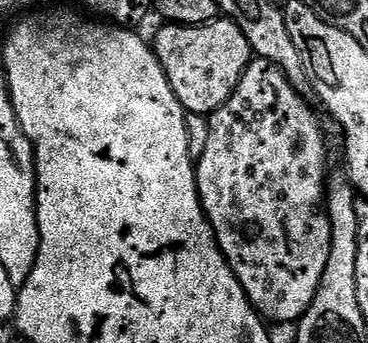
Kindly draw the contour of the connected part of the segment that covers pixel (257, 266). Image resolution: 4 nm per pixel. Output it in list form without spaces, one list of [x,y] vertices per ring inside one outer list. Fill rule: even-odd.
[[[254,58],[243,73],[235,93],[223,106],[208,116],[209,136],[207,137],[207,149],[203,149],[203,157],[196,160],[197,168],[197,192],[201,198],[201,204],[209,224],[217,238],[219,249],[223,257],[229,263],[230,269],[235,273],[239,285],[247,293],[247,297],[253,302],[253,307],[258,315],[266,320],[274,319],[277,323],[296,324],[307,313],[311,301],[315,301],[315,293],[319,289],[319,281],[323,281],[323,269],[327,269],[327,256],[331,254],[331,225],[329,216],[323,210],[325,202],[325,185],[327,182],[327,170],[325,171],[325,131],[317,120],[317,115],[312,111],[310,100],[301,98],[287,77],[271,61]]]

